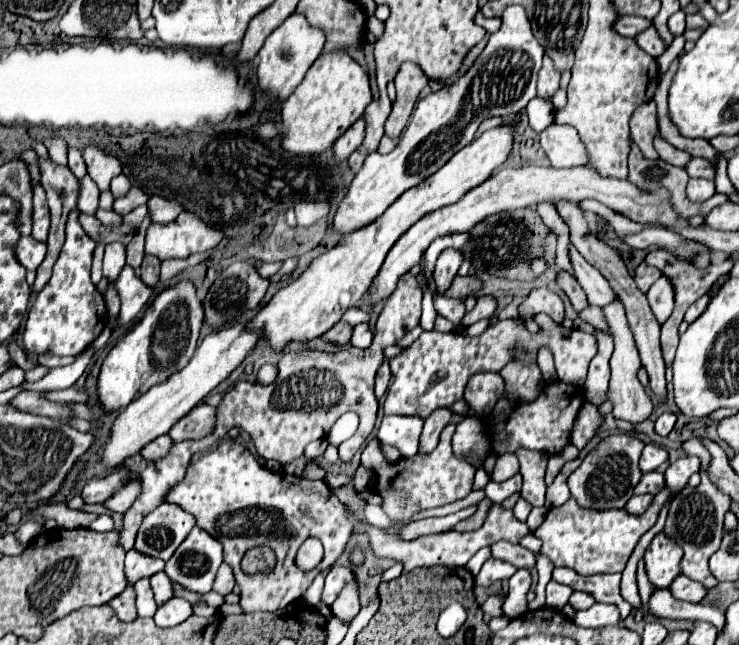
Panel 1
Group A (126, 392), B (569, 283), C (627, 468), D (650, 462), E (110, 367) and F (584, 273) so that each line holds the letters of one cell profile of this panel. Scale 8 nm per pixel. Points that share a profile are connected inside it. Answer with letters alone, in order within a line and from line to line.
A E
B
C
D
F

